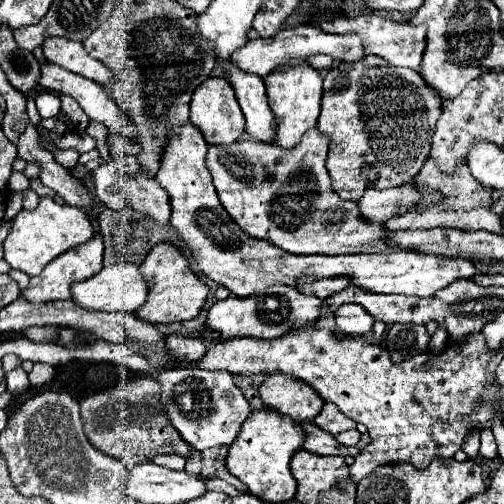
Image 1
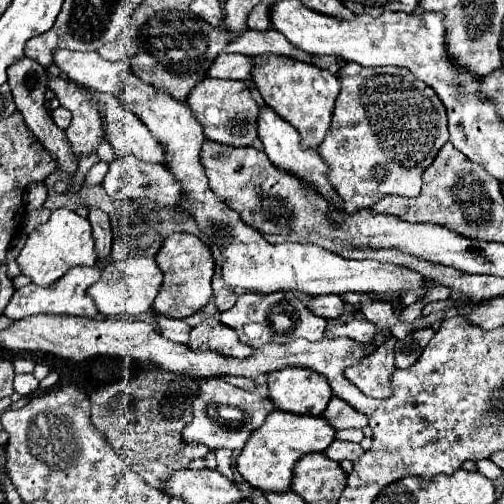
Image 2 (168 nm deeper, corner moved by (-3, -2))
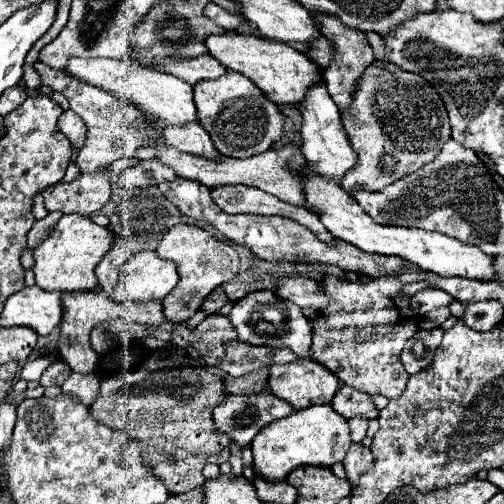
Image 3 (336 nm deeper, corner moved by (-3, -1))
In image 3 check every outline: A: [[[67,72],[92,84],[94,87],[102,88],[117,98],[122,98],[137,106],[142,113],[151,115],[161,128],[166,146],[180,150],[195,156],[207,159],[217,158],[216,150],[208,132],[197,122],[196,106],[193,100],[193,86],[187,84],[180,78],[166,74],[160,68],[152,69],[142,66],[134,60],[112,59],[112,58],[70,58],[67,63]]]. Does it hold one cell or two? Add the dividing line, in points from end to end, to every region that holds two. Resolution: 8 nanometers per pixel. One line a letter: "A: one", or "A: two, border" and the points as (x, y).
A: two, border (196, 121), (192, 120), (184, 124), (166, 125), (161, 129)

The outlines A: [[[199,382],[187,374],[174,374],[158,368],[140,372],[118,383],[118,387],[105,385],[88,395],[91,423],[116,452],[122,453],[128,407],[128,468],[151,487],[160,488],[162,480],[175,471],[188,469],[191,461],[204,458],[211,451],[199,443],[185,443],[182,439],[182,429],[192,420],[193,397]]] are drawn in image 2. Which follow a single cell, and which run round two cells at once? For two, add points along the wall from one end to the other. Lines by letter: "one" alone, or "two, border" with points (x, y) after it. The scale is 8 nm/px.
A: one

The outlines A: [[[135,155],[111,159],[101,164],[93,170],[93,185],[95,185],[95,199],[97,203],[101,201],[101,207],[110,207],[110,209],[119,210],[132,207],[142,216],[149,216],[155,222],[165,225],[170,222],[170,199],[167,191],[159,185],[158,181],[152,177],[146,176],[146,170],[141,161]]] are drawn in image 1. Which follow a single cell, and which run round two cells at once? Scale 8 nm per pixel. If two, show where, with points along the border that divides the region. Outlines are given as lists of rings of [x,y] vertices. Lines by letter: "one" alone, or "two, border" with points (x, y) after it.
A: one

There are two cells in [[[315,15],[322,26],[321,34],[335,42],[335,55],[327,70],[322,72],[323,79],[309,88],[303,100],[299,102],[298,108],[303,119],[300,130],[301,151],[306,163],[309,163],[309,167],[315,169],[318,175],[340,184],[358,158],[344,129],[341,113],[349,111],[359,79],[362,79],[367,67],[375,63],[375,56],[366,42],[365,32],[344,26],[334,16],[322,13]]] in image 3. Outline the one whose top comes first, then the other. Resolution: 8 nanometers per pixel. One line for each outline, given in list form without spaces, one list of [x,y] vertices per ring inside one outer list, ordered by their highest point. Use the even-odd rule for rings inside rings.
[[[315,13],[315,15],[322,26],[321,34],[327,36],[331,42],[335,42],[334,59],[331,59],[331,64],[327,67],[327,70],[322,72],[322,77],[327,90],[329,90],[330,97],[332,97],[336,106],[340,109],[340,113],[347,113],[351,102],[353,102],[359,79],[362,79],[362,75],[367,70],[367,67],[375,63],[375,56],[371,46],[366,42],[365,32],[344,26],[334,16],[322,13]]]
[[[323,79],[308,89],[303,100],[299,102],[298,108],[303,119],[300,130],[301,151],[306,163],[309,163],[309,167],[315,169],[318,175],[333,179],[340,184],[346,172],[356,164],[358,156],[352,149],[348,134],[344,129],[340,109],[330,97]]]

